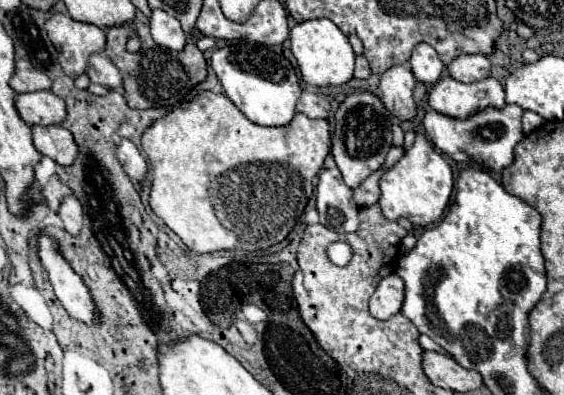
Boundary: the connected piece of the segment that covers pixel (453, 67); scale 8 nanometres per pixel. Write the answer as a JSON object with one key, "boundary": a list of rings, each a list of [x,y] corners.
{"boundary":[[[471,54],[471,56],[457,56],[449,66],[447,72],[451,78],[459,82],[475,82],[489,76],[491,62],[483,54]]]}

